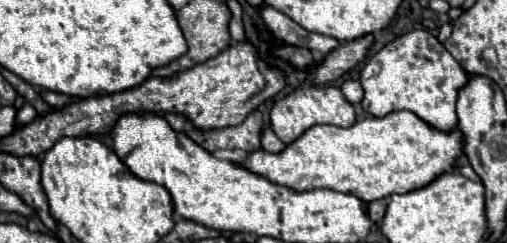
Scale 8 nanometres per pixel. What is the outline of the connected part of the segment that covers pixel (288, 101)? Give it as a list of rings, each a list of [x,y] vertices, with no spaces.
[[[305,85],[293,93],[277,99],[271,107],[271,129],[283,143],[293,143],[305,129],[315,123],[331,123],[337,127],[351,127],[355,123],[353,105],[345,99],[343,91],[331,85]]]

